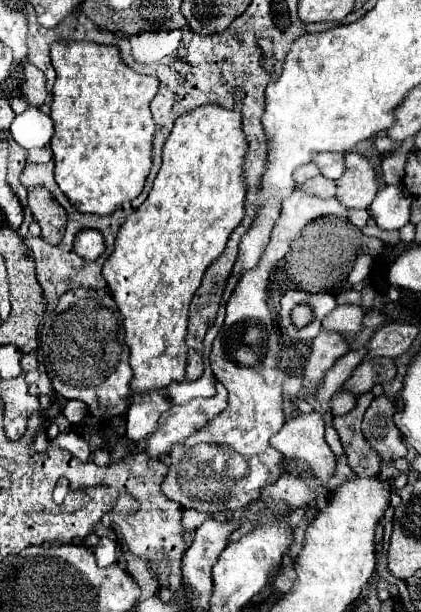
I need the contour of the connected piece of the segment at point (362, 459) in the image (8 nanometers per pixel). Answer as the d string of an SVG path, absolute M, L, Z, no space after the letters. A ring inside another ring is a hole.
M363 392L359 396L357 408L353 408L345 416L333 418L333 428L337 430L343 450L347 454L347 464L359 478L377 476L381 472L381 464L383 464L383 458L371 446L367 446L367 440L363 438L363 432L361 432L361 420L363 420L363 414L365 414L367 406L371 404L371 400L373 400L373 394Z

